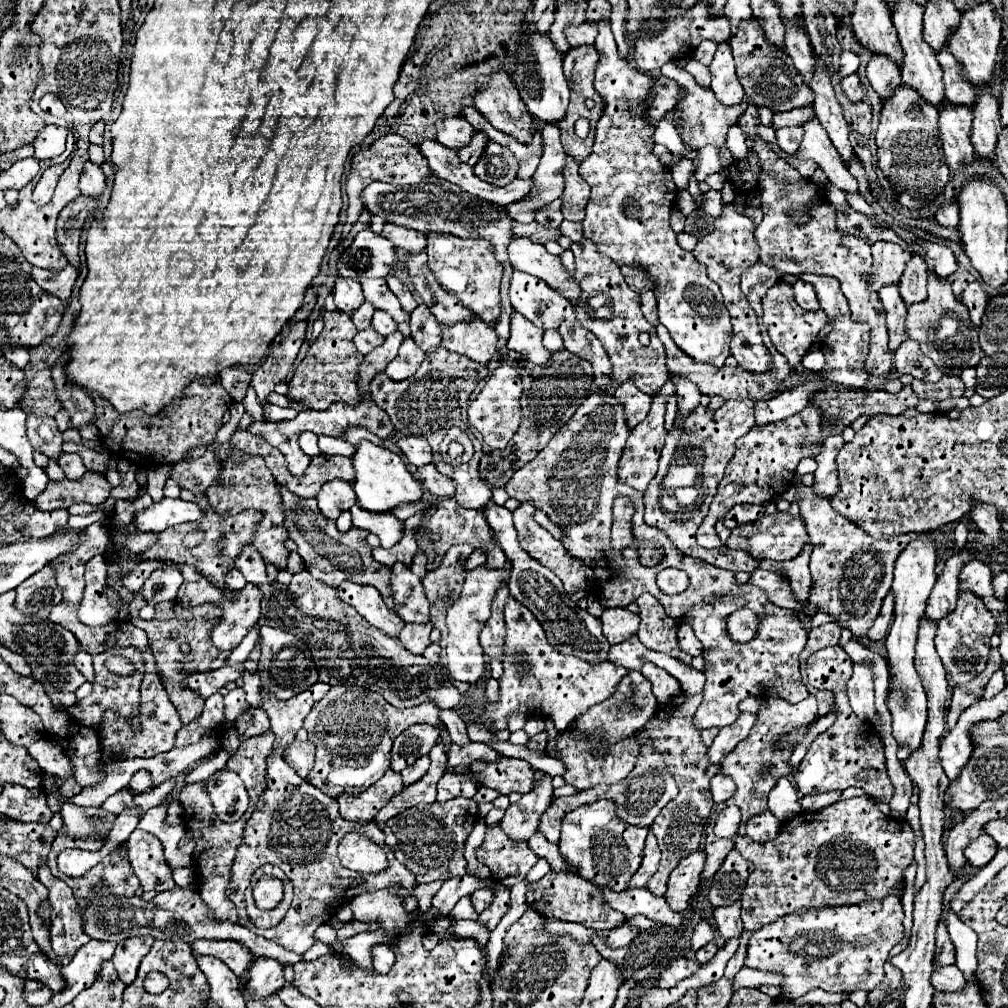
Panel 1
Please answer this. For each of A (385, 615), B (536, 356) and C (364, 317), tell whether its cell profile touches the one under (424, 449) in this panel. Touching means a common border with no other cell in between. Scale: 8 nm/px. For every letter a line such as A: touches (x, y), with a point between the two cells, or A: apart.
A: apart
B: apart
C: apart

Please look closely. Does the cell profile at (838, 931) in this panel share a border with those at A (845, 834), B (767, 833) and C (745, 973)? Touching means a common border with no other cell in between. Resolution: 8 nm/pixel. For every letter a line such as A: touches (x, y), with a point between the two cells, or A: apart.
A: touches (828, 907)
B: apart
C: touches (767, 970)

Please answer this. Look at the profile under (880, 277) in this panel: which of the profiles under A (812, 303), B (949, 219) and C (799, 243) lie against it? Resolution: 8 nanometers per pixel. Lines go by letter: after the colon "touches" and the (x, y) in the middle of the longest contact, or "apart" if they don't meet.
A: apart
B: apart
C: touches (870, 270)

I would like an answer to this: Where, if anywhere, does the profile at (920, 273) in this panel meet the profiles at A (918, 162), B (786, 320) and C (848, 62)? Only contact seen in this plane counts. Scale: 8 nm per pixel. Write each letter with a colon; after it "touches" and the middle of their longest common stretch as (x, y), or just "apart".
A: apart
B: apart
C: apart

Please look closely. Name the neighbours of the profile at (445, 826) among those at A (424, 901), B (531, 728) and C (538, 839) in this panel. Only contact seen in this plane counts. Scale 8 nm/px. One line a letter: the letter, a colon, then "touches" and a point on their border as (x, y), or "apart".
A: touches (431, 881)
B: apart
C: apart

